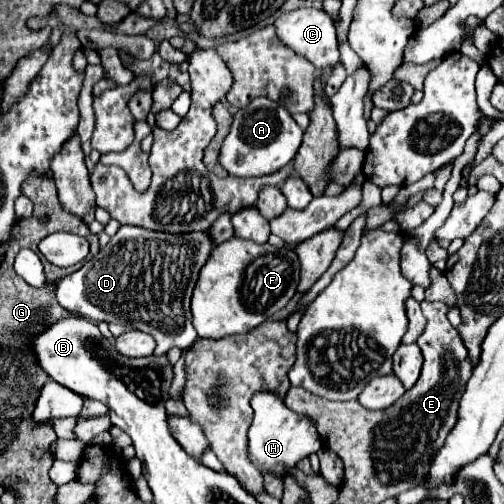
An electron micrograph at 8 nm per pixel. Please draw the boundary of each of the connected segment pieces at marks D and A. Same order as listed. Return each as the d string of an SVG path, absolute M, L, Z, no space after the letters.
M121 226L97 256L57 282L55 296L65 310L93 322L115 322L151 334L157 342L155 354L165 354L173 346L187 348L197 340L191 324L191 294L211 248L205 232L175 238L139 226Z
M255 98L233 116L233 126L221 148L221 166L233 176L265 176L289 164L303 140L303 130L281 104L269 98Z

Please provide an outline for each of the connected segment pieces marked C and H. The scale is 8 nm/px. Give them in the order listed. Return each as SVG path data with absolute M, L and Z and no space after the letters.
M315 8L293 10L293 12L287 12L287 14L279 16L275 20L275 28L277 28L277 38L285 46L289 46L295 54L299 54L299 56L307 58L311 64L315 64L315 68L323 68L323 66L339 62L335 26L333 26L333 20L331 20L331 16L327 12L315 10Z
M257 392L251 398L251 406L255 418L249 428L249 458L261 474L287 474L289 466L295 466L301 458L311 456L321 448L321 438L311 418L287 408L275 392Z

